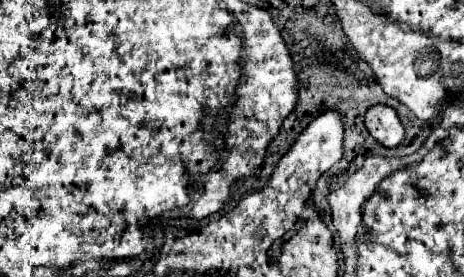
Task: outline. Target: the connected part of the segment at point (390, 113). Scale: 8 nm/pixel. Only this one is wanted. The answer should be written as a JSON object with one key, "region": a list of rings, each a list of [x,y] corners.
{"region":[[[373,105],[365,113],[367,131],[385,147],[397,147],[405,135],[403,125],[389,105]]]}

